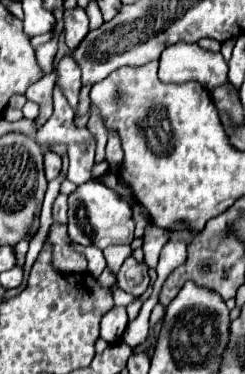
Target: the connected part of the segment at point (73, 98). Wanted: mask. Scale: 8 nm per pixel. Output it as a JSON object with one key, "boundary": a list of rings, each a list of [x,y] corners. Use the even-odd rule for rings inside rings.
{"boundary":[[[64,56],[60,62],[58,62],[58,84],[64,92],[64,96],[68,98],[70,106],[76,110],[78,106],[78,94],[80,94],[80,88],[82,88],[82,82],[80,82],[80,66],[74,62],[72,56]]]}

